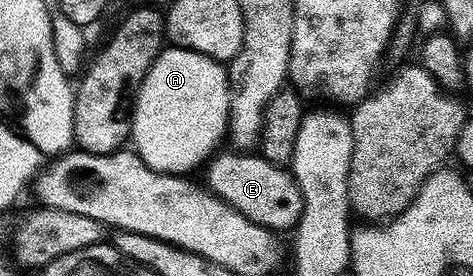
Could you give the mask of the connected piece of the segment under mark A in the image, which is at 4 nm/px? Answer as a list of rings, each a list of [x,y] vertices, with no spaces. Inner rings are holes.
[[[180,46],[166,47],[160,53],[158,59],[155,60],[155,63],[151,65],[146,79],[140,84],[139,91],[136,93],[136,102],[133,105],[132,113],[132,136],[130,138],[136,154],[142,158],[148,167],[159,173],[175,175],[191,174],[190,171],[198,166],[201,168],[215,154],[215,151],[219,148],[217,146],[218,141],[222,135],[225,136],[227,134],[230,101],[231,85],[228,81],[227,68],[221,62],[213,60],[212,57],[204,56],[200,52],[183,49]]]

